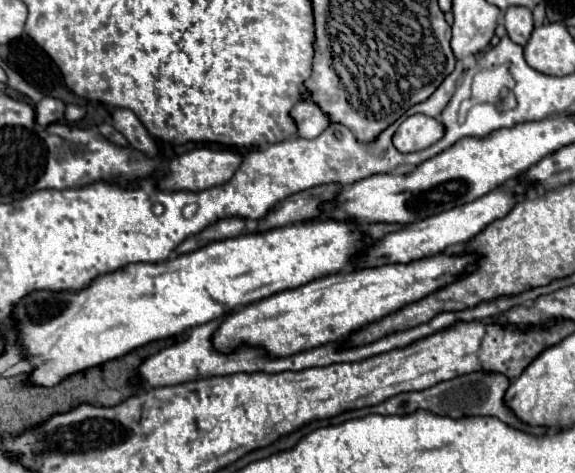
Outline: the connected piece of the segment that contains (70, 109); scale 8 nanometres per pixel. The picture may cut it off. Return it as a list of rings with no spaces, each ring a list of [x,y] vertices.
[[[68,104],[65,110],[65,120],[68,123],[76,123],[85,116],[85,109],[78,105]]]

